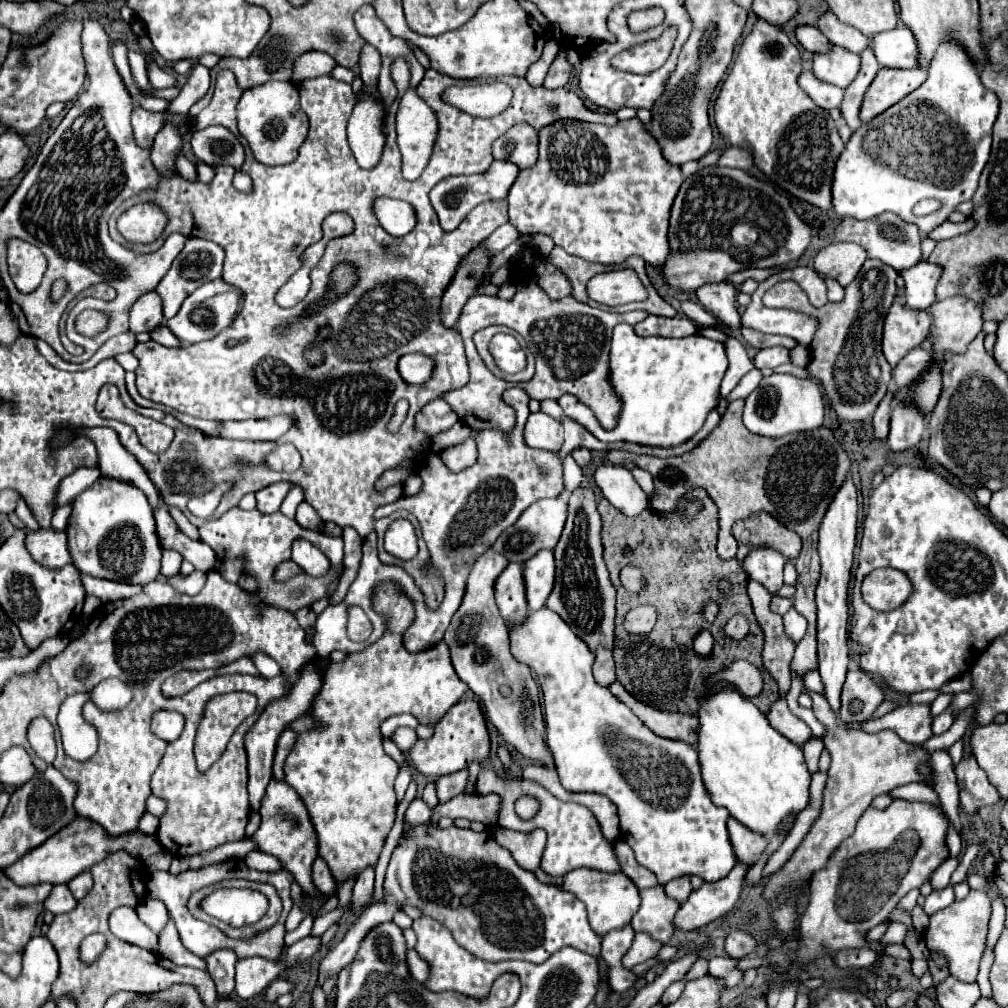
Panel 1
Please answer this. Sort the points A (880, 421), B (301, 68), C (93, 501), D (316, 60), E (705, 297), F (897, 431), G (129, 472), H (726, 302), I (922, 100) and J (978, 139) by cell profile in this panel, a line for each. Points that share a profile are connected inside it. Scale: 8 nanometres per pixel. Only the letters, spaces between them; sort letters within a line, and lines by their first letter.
A
B D
C
E H
F
G
I J

